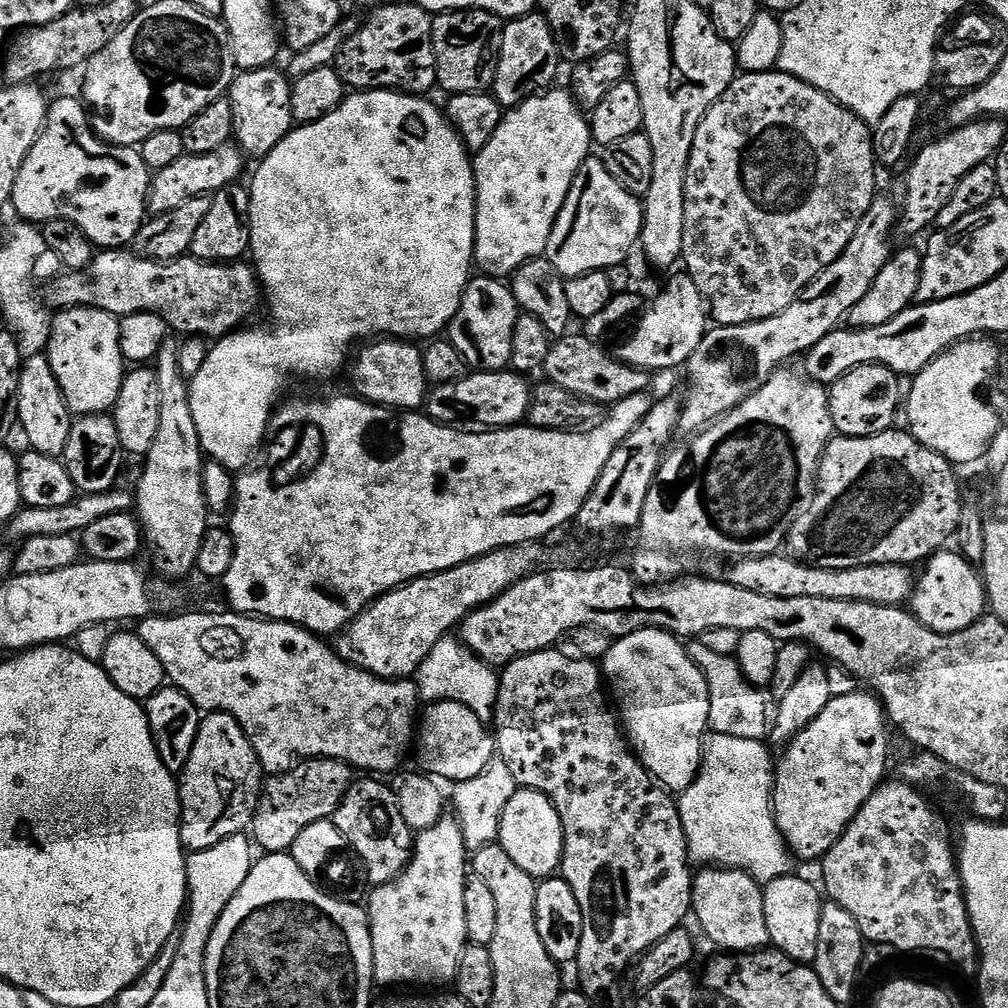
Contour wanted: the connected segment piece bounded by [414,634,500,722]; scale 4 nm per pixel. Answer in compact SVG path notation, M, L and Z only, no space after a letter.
M449 634L441 638L438 646L426 654L422 666L414 677L421 701L453 700L464 703L480 718L488 722L496 711L496 699L500 693L500 678L497 669L480 660L464 645L463 640Z

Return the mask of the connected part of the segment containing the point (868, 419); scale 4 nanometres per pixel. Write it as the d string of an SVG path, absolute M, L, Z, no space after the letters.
M863 364L838 378L828 393L833 429L842 436L873 436L889 431L895 412L902 405L898 380L898 373L881 364Z

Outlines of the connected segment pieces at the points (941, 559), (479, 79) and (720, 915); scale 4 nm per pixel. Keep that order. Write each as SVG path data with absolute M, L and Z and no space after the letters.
M941 550L923 565L924 573L919 573L916 588L910 601L911 611L922 623L935 632L954 634L966 630L986 612L986 593L979 571L974 569L973 561L965 558L959 551Z
M477 8L442 12L433 19L432 41L436 59L436 83L439 91L452 96L488 92L491 89L502 50L505 21Z
M708 866L695 873L692 882L692 911L710 943L724 954L759 952L769 947L766 913L762 910L764 890L760 881L741 868Z

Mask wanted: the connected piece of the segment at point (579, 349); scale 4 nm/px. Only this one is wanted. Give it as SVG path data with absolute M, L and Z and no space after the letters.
M569 334L559 337L553 343L550 354L546 354L543 375L551 383L562 390L570 390L570 394L593 400L596 404L614 406L622 402L622 398L630 398L630 394L648 392L653 377L642 368L623 364L615 355L604 349L603 343L588 340L583 334Z

